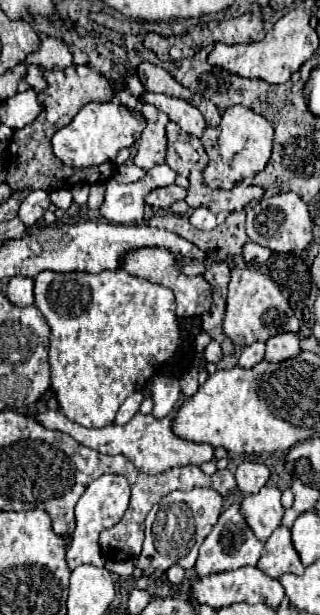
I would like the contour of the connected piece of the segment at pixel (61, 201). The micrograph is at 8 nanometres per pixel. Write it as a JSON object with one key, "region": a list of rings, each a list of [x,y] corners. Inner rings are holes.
{"region":[[[56,189],[50,193],[50,200],[58,208],[68,210],[73,202],[73,196],[70,189]]]}

